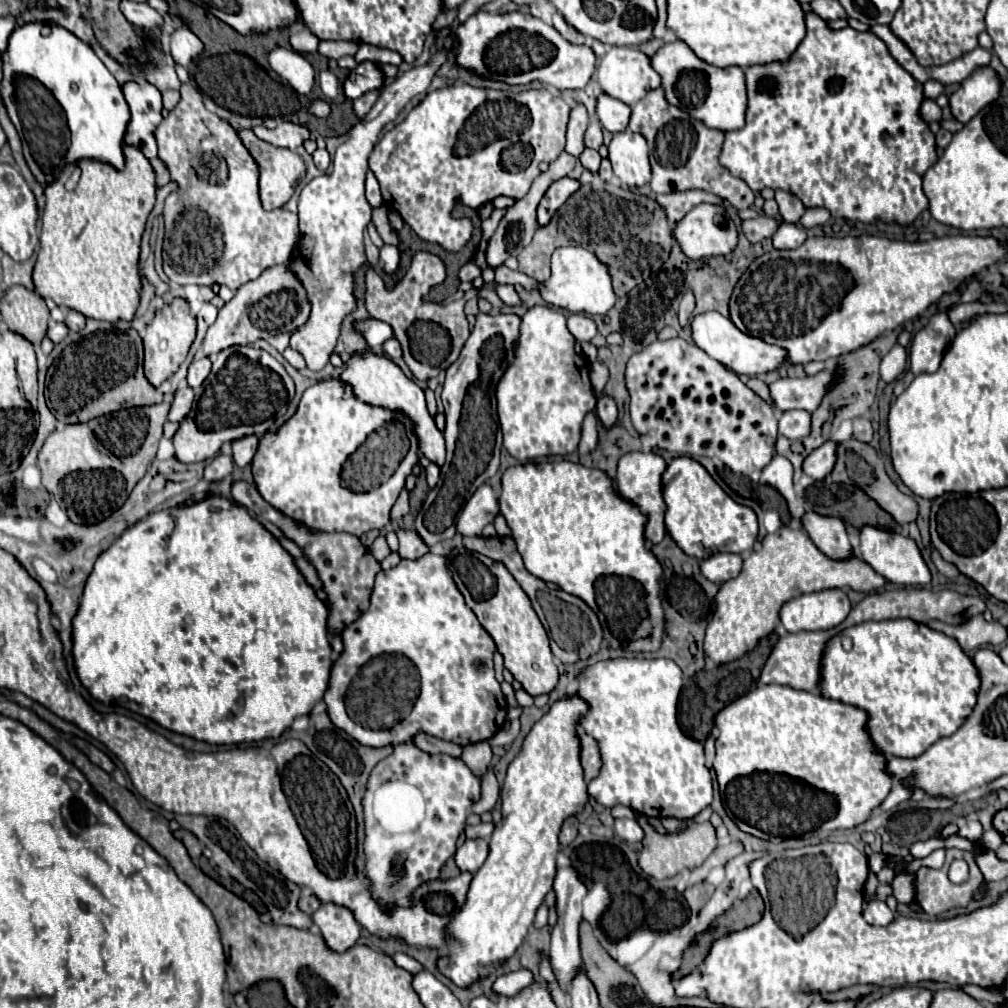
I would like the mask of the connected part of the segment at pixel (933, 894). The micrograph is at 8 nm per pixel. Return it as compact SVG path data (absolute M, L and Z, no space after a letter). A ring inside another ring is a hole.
M950 848L946 850L946 862L940 870L934 868L920 868L916 872L916 902L924 908L926 914L938 916L940 912L952 906L966 906L968 900L974 896L976 890L982 888L984 876L978 870L970 852ZM954 858L962 858L970 866L970 878L964 884L952 884L948 880L948 866Z

